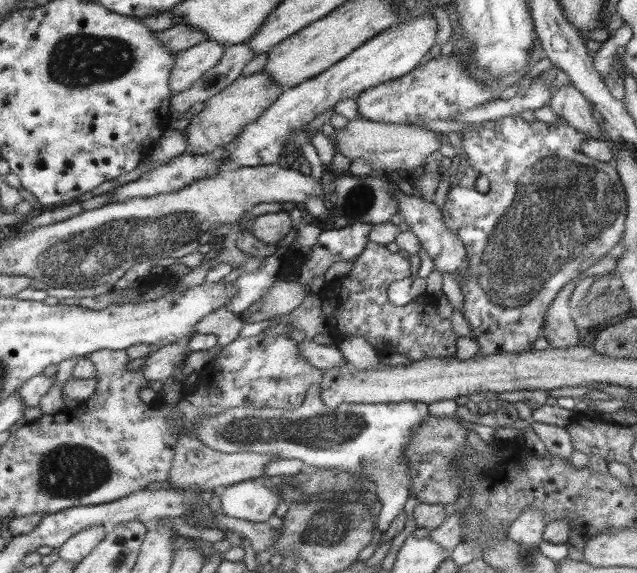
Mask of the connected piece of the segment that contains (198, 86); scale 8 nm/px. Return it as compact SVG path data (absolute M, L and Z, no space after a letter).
M242 44L223 46L222 56L214 67L206 70L200 78L196 79L188 89L170 97L170 118L179 119L194 103L206 101L219 91L222 91L238 76L242 67L254 57L254 53Z

